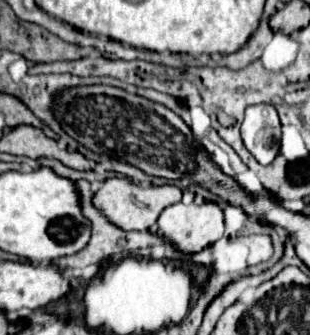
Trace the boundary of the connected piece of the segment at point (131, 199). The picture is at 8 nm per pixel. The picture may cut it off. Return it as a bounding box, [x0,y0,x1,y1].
[94,177,182,231]

